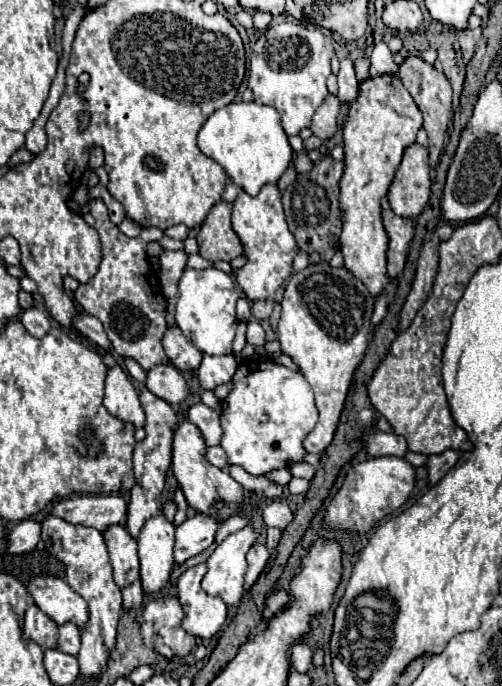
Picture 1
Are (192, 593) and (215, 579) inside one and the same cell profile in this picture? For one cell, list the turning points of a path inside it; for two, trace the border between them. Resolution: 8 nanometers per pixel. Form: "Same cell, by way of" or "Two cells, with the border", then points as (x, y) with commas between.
Two cells, with the border (206, 563), (208, 565), (208, 572), (202, 578), (201, 587), (210, 596), (221, 598), (227, 607)

